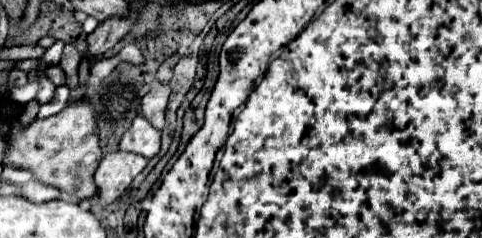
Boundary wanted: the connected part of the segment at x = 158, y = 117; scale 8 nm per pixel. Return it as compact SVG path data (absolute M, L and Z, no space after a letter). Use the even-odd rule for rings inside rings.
M167 83L153 87L143 99L141 99L141 115L157 129L163 129L165 125L165 107L169 99L171 87Z

